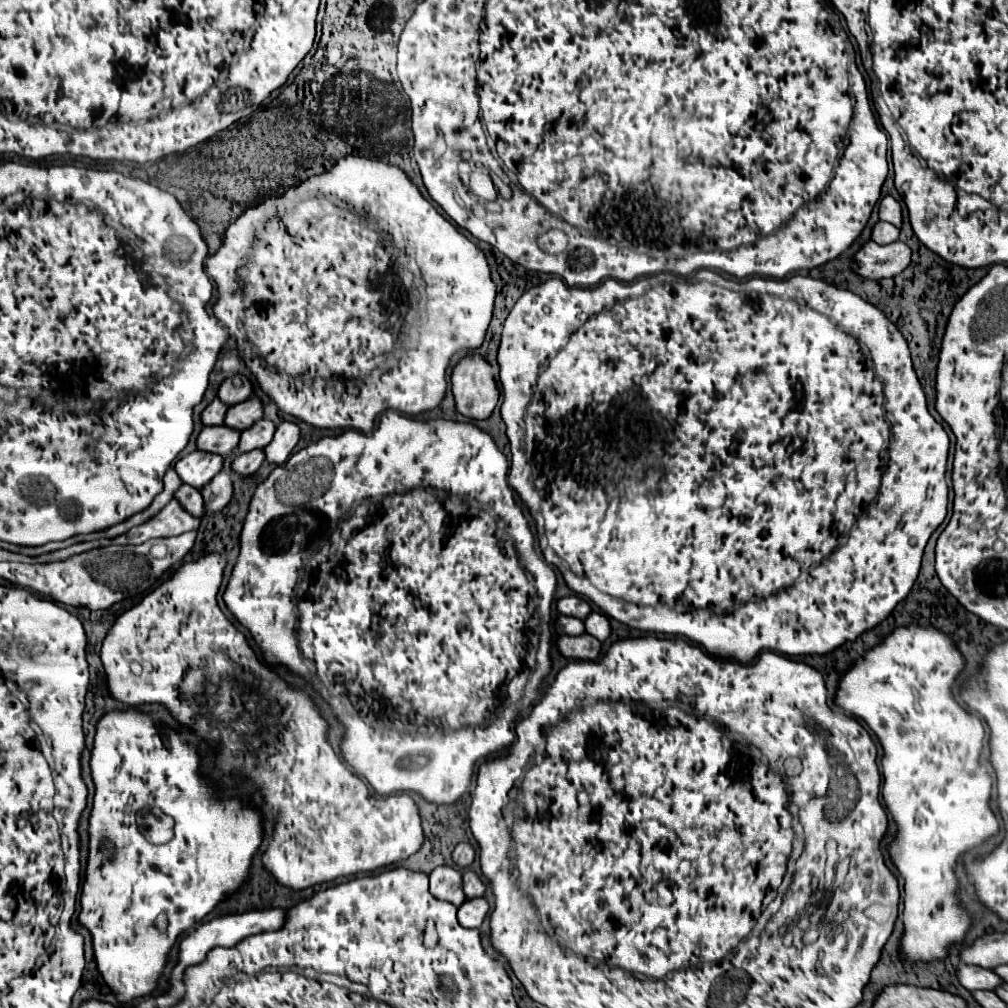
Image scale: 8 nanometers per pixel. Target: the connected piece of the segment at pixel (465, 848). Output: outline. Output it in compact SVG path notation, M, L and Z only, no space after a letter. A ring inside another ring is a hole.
M458 844L452 852L452 860L460 868L468 868L474 860L474 848L470 844Z

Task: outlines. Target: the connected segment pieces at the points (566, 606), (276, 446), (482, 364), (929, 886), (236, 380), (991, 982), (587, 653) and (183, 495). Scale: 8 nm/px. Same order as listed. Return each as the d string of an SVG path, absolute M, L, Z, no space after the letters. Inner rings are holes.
M566 596L566 598L560 598L556 602L556 610L560 614L566 614L566 616L574 616L574 618L580 618L584 620L584 616L590 614L590 604L578 596Z
M282 422L276 426L276 432L274 432L274 438L272 442L264 448L264 456L266 456L266 462L268 464L282 464L288 460L292 448L296 446L300 438L300 430L294 422Z
M468 356L454 368L452 392L456 410L470 420L486 420L500 398L492 366L482 356Z
M912 624L908 628L896 628L882 644L864 654L864 658L842 676L836 692L836 706L862 718L884 748L881 794L898 824L898 840L890 846L890 852L906 880L906 932L902 938L902 952L904 958L912 962L944 960L952 946L964 944L972 922L970 914L960 910L960 898L956 896L960 890L956 864L962 854L998 832L998 820L990 808L992 780L982 770L982 758L978 758L984 738L982 720L954 700L954 680L962 670L962 664L962 654L948 636L934 628Z
M246 376L226 378L226 380L220 384L220 388L218 388L218 398L220 398L226 406L244 402L250 394L252 394L252 384L250 384L250 380L248 380Z
M966 964L956 968L956 976L958 976L958 982L970 992L972 990L994 990L996 986L1002 984L1002 980L992 970L966 966Z
M558 636L554 638L554 646L564 658L574 660L596 660L600 656L600 642L594 636Z
M182 484L178 488L178 494L174 494L174 498L178 502L182 502L182 508L186 508L186 512L190 512L192 516L196 516L196 518L204 516L204 500L202 500L200 490L196 490L188 484Z

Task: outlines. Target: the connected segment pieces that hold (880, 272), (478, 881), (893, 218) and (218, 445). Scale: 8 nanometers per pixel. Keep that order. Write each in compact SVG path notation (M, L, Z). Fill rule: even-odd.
M866 242L852 258L852 270L870 280L894 278L904 272L910 264L910 248L904 242L892 242L888 246L880 246L876 242Z
M466 870L462 874L462 890L464 890L466 900L472 900L472 898L480 898L484 894L486 886L480 876L476 876L472 870Z
M892 196L882 198L882 202L880 202L880 220L890 222L896 228L900 228L900 224L902 224L902 208Z
M204 426L196 438L196 450L228 456L240 442L240 432L228 426Z

